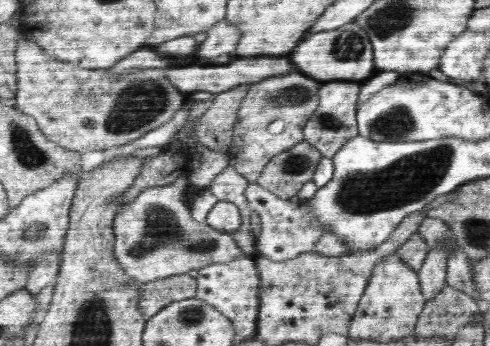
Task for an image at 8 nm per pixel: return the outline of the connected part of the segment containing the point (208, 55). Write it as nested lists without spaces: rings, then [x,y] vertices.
[[[224,18],[213,28],[210,28],[207,33],[205,41],[200,43],[195,63],[210,65],[223,54],[233,57],[233,53],[242,37],[241,31],[235,25],[230,25]]]

